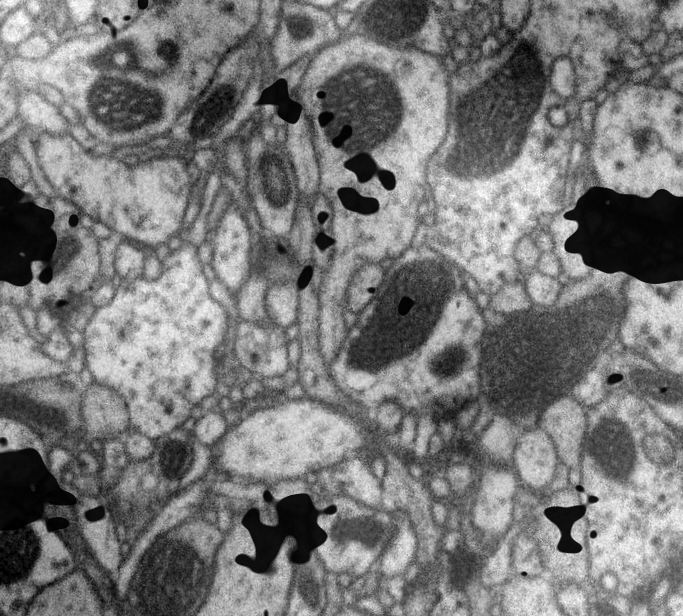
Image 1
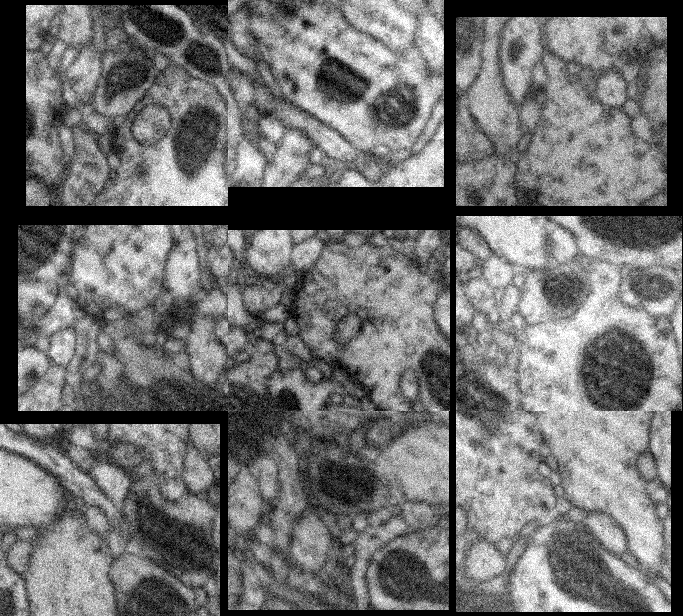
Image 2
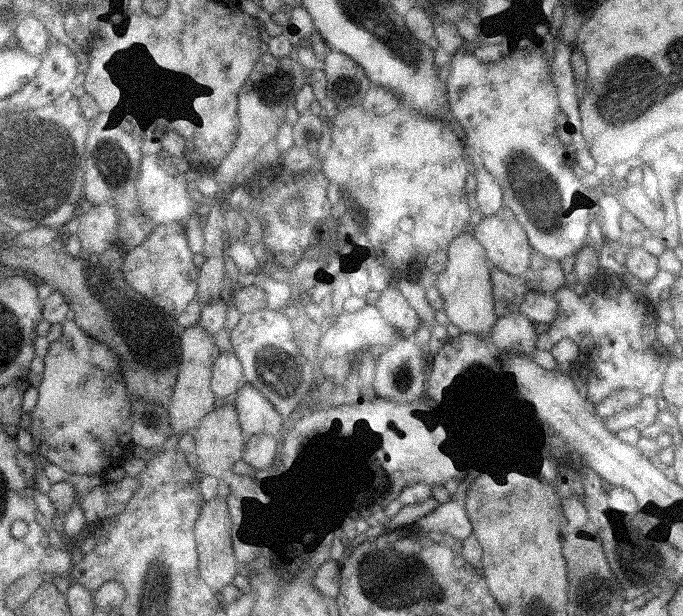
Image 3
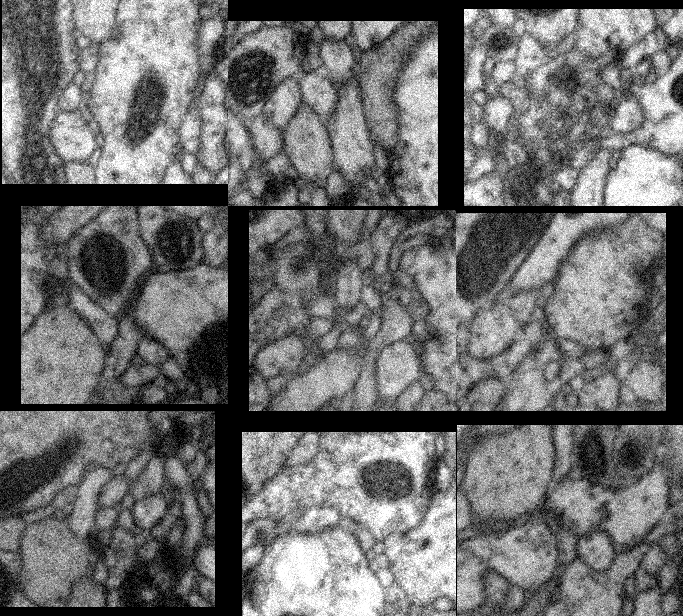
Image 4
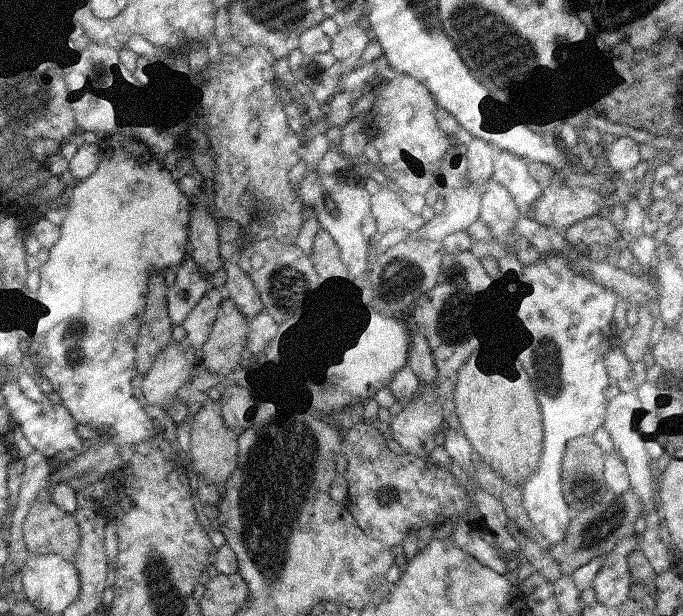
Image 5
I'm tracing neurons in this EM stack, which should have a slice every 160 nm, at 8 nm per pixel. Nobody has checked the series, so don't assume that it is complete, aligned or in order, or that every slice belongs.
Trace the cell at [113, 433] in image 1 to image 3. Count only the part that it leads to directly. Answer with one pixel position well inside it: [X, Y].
[682, 384]

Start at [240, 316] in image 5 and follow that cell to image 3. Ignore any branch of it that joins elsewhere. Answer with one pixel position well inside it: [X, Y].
[220, 441]

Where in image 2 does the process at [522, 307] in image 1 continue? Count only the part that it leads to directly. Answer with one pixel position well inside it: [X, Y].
[484, 560]

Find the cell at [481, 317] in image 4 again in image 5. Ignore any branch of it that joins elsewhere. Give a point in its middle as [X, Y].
[509, 171]

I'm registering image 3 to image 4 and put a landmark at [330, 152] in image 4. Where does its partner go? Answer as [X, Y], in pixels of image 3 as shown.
[201, 439]

